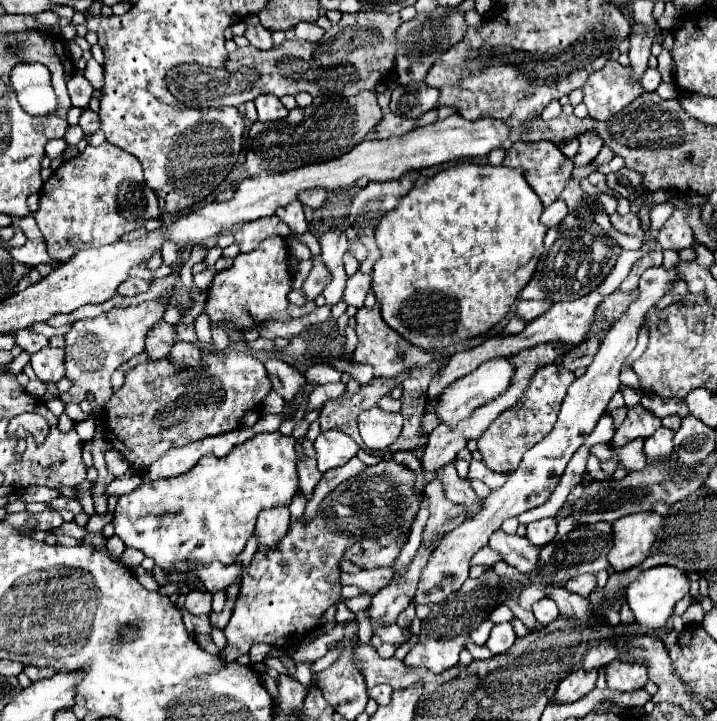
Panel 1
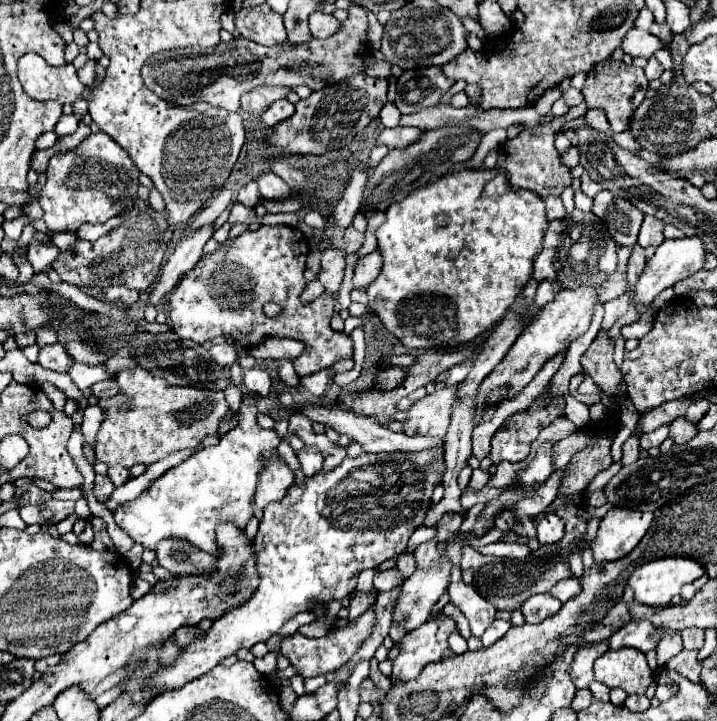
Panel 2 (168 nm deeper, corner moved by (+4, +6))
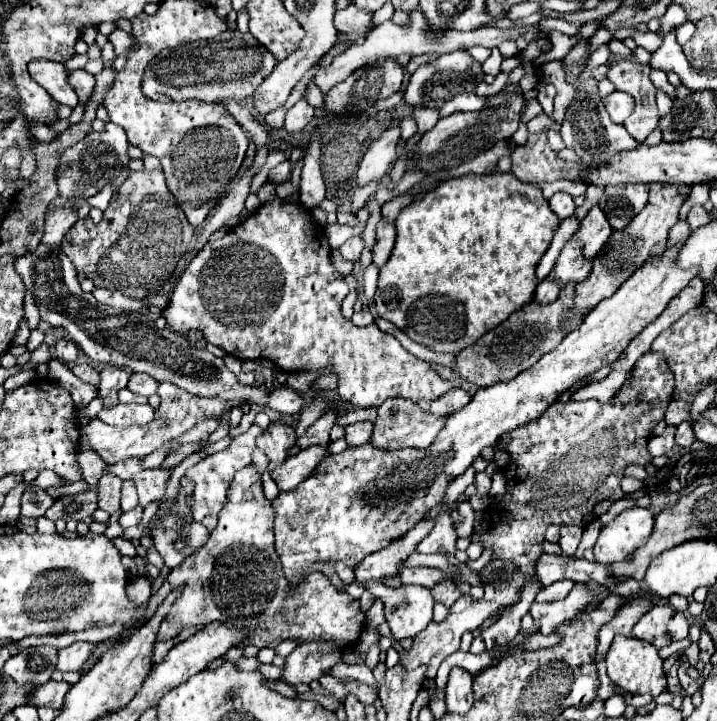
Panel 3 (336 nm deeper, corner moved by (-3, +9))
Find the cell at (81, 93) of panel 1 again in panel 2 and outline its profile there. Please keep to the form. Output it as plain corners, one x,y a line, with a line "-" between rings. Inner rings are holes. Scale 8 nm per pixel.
25,54
19,58
19,80
31,98
57,100
61,104
73,104
85,88
73,64
53,68
45,64
39,54

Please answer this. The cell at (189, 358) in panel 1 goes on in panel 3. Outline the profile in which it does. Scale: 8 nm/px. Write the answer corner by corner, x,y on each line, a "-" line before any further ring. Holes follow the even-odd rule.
40,243
36,251
24,257
16,257
16,273
22,277
24,285
30,287
34,303
40,309
42,321
50,323
52,327
66,329
72,341
90,359
98,363
118,365
128,371
146,373
154,377
158,383
168,381
200,397
242,399
246,403
256,403
260,407
268,407
272,411
288,415
300,413
304,407
304,399
300,397
300,393
290,389
288,385
272,389
270,393
260,393
258,385
242,385
236,379
236,375
224,365
222,357
216,357
206,349
192,347
186,337
176,335
168,327
156,329
150,317
140,313
116,311
112,307
96,303
92,293
84,293
80,289
76,271
60,247
48,247

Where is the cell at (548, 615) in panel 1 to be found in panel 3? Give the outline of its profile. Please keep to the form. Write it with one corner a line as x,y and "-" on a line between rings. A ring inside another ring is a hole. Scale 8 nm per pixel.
576,585
566,599
556,601
556,603
534,601
530,607
530,615
540,625
538,631
542,635
550,635
552,631
556,631
556,627
560,627
560,623
574,619
580,613
580,609
590,601
592,601
592,595
588,593
588,589
584,585

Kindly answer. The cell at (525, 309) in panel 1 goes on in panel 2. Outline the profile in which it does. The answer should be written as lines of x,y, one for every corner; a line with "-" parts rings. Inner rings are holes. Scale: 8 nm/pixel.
553,280
539,282
537,294
535,294
535,306
545,306
545,304
553,302
553,298
557,296
559,290
561,290
561,284
557,284
557,282
553,282

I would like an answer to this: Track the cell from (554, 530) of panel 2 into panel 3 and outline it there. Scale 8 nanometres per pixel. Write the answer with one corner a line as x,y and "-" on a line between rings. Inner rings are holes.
560,525
558,545
566,555
574,555
580,539
582,539
582,529
578,525

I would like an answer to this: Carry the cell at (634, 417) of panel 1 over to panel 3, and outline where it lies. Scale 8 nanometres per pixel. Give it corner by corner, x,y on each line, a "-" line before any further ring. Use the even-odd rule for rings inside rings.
684,399
670,401
664,419
666,419
666,425
680,425
682,421
690,421
690,405
684,403

